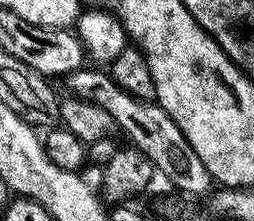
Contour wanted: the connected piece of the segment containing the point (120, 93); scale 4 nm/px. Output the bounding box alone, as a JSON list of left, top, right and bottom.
[66,68,214,196]

